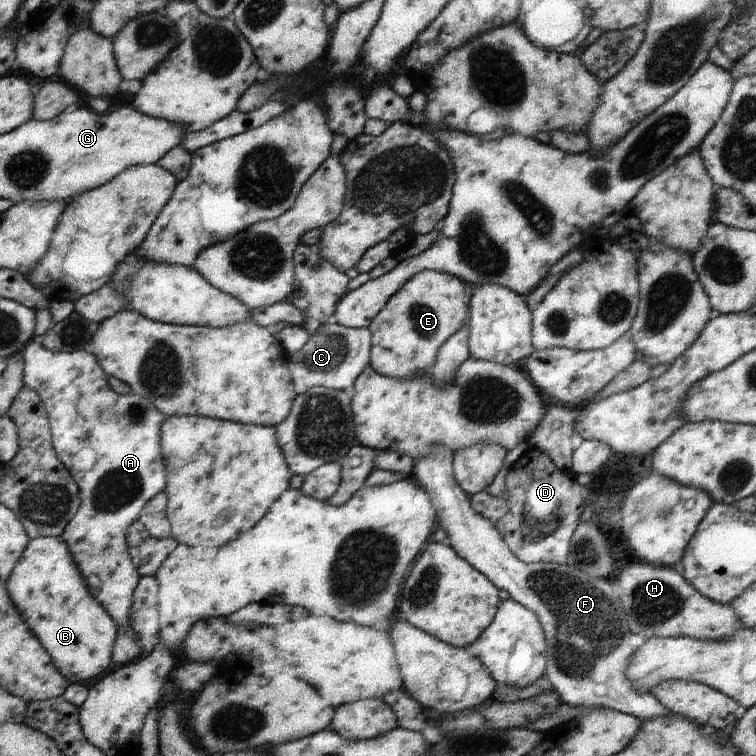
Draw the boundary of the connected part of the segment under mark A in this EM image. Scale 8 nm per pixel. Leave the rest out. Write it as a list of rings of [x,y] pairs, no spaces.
[[[28,341],[22,352],[24,361],[22,382],[38,393],[46,409],[52,444],[58,460],[70,471],[78,484],[81,500],[78,512],[66,525],[61,534],[70,550],[74,564],[78,565],[80,576],[88,592],[96,602],[116,621],[117,636],[113,646],[112,662],[127,665],[142,652],[138,636],[130,628],[130,608],[134,588],[141,576],[132,564],[126,532],[130,524],[138,520],[144,504],[166,488],[166,467],[160,448],[160,426],[169,416],[158,412],[149,400],[134,393],[119,395],[108,386],[107,374],[95,355],[87,350],[71,353],[52,352],[39,342]]]

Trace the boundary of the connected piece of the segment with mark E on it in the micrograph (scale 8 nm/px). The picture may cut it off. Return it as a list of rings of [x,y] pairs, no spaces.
[[[438,271],[420,272],[395,292],[372,320],[369,365],[374,372],[398,380],[428,377],[442,344],[467,326],[469,304],[467,285],[460,278]]]

